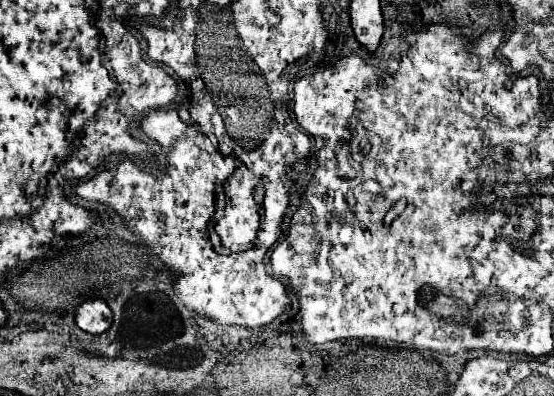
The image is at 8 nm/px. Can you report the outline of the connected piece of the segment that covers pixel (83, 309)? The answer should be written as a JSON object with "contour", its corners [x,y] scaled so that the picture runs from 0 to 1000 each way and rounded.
{"contour":[[[179,755],[150,760],[135,780],[139,826],[150,831],[153,841],[164,841],[164,846],[179,846],[179,841],[193,836],[200,821],[200,806],[204,806],[204,790],[186,755],[182,760]]]}

